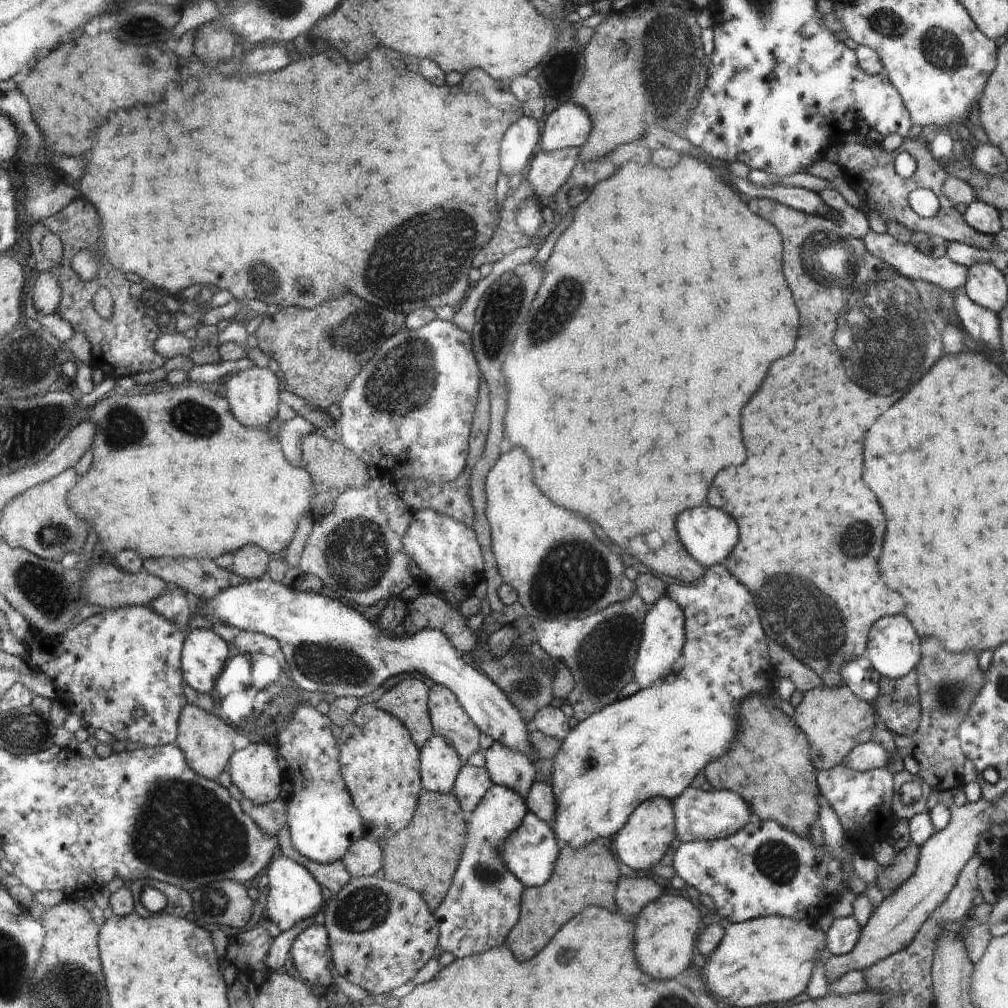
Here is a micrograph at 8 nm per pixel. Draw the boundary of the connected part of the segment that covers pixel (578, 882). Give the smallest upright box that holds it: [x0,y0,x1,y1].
[504,842,620,962]

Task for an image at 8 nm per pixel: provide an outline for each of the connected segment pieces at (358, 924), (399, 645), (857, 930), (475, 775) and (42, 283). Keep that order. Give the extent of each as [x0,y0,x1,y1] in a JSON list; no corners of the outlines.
[[325,876,440,996],[197,579,540,761],[826,915,862,956],[453,766,493,816],[33,271,62,316]]

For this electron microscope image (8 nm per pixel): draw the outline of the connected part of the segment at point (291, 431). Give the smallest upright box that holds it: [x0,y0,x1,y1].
[276,415,313,468]

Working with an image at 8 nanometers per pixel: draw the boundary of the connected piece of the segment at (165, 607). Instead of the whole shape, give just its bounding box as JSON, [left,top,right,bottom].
[150,585,193,633]

